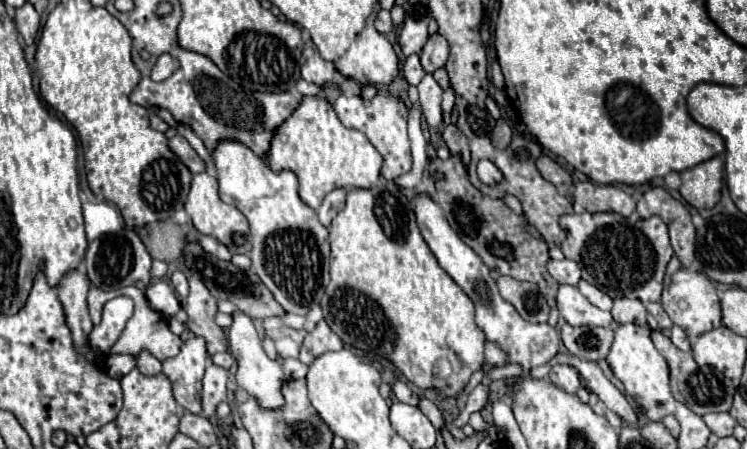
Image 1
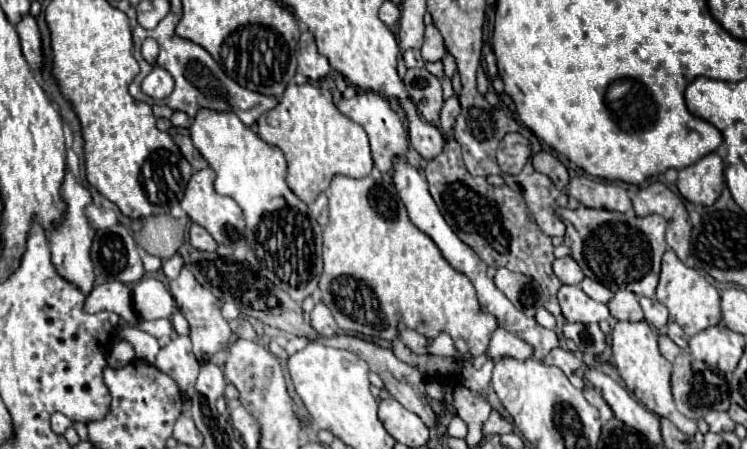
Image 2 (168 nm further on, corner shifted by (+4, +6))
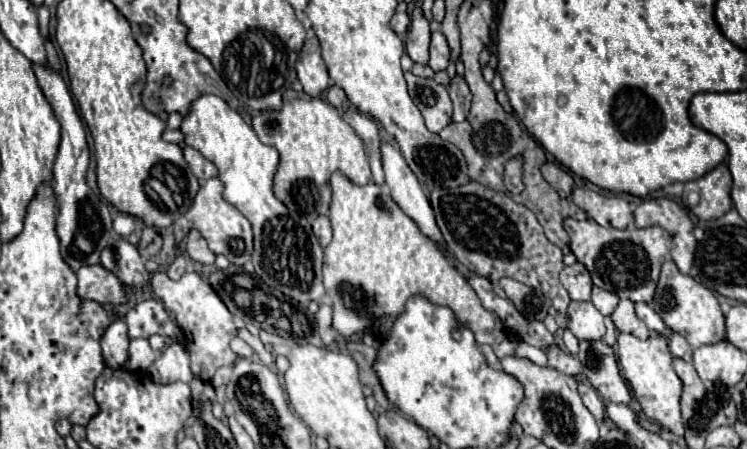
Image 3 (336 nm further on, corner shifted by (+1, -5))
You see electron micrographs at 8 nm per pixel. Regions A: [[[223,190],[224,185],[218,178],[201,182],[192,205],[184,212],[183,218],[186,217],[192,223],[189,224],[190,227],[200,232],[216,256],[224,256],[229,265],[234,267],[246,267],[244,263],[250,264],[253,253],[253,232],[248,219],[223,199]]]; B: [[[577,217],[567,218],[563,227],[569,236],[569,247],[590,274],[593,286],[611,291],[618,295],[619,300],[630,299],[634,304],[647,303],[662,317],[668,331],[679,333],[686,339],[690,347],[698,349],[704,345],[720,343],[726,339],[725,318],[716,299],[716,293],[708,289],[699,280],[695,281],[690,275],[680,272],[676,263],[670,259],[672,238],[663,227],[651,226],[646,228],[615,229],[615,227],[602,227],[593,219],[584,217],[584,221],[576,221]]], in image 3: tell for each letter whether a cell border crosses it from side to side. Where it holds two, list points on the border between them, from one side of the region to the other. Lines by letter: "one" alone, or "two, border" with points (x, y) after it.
A: one
B: two, border (669, 259), (660, 266), (660, 272), (650, 304)

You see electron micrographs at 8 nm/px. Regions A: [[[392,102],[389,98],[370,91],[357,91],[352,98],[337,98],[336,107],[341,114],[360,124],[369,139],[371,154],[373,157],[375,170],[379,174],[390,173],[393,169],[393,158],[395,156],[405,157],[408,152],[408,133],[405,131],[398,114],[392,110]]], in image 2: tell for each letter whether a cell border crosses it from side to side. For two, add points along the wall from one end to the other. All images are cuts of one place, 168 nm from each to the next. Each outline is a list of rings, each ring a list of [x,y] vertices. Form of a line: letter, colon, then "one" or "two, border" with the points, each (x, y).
A: one

